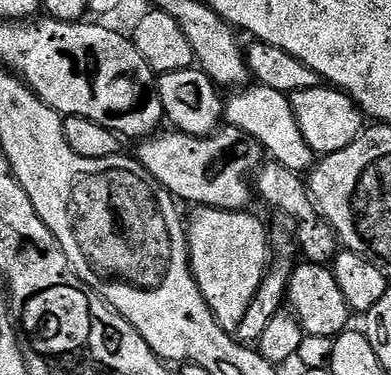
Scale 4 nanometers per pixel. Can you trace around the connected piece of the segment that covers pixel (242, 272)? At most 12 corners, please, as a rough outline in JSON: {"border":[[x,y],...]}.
{"border":[[199,207],[187,259],[209,311],[238,334],[272,260],[251,211]]}

